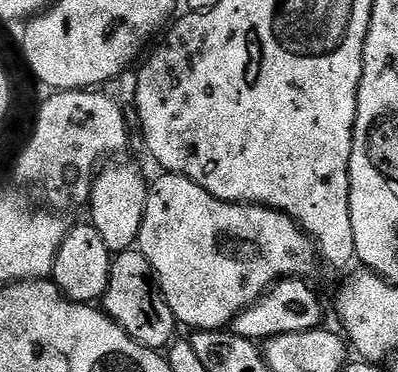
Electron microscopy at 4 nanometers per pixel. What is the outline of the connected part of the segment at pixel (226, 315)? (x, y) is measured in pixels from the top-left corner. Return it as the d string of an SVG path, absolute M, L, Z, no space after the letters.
M163 173L160 176L160 179L156 183L152 182L150 184L147 193L147 204L145 205L145 213L141 221L137 247L147 258L149 265L155 270L155 277L160 289L163 290L165 301L169 305L171 312L175 315L176 320L182 326L184 323L185 326L191 327L190 329L194 329L195 331L223 331L244 310L254 306L280 280L303 275L302 271L307 267L307 258L310 257L311 251L313 255L313 243L287 215L282 215L274 207L257 207L245 203L226 203L224 199L213 197L205 189L201 189L201 185L197 185L192 179L184 175Z

